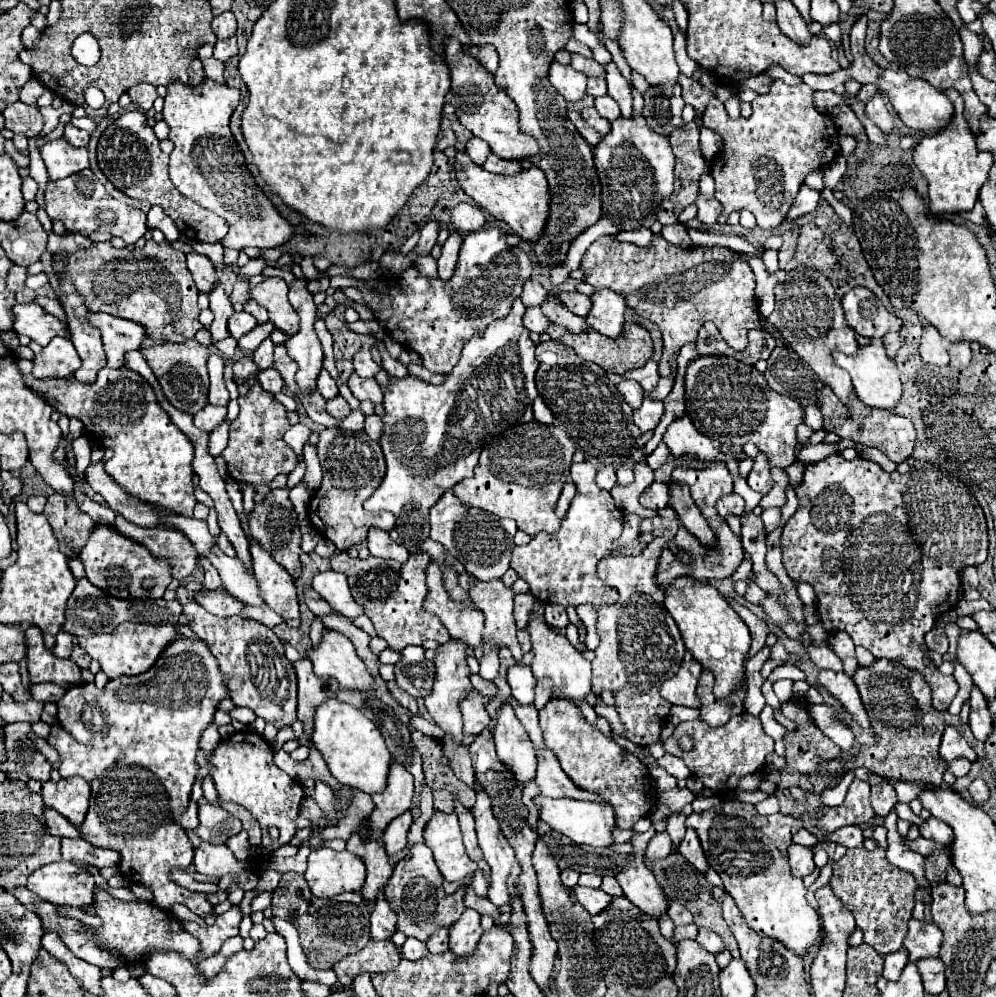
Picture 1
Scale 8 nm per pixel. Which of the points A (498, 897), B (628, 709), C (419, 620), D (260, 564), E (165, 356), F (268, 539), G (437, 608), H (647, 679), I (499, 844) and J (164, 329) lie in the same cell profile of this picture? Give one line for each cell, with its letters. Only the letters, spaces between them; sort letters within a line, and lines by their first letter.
A I
B H
C
D
E
F
G
J

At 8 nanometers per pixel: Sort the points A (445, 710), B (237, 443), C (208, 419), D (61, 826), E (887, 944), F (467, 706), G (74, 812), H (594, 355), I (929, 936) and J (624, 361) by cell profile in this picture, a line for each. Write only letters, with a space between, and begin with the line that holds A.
A
B
C
D
E
F
G
H J
I

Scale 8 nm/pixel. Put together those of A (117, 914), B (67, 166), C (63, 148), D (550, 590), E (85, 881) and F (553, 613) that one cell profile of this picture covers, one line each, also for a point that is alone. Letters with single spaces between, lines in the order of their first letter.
A
B C
D
E
F

